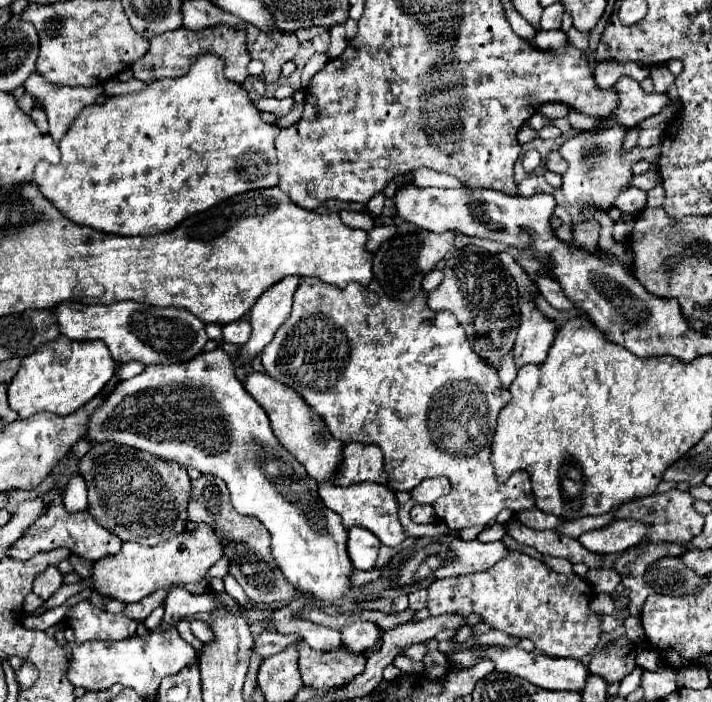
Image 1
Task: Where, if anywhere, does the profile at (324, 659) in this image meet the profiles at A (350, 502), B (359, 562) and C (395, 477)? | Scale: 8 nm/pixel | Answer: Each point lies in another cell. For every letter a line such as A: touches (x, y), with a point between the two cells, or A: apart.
A: apart
B: apart
C: apart

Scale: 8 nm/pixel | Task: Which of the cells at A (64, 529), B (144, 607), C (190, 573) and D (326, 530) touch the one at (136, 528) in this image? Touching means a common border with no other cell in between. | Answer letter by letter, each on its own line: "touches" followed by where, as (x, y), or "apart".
A: touches (103, 527)
B: apart
C: touches (157, 543)
D: touches (142, 451)

